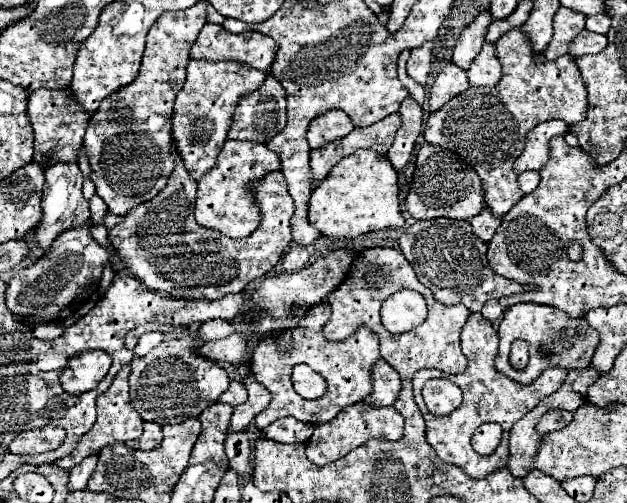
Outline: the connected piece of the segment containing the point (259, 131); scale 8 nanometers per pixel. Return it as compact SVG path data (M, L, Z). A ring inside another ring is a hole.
M270 73L264 79L264 85L256 89L256 93L248 93L248 97L242 97L236 103L236 111L232 117L232 127L228 131L228 139L244 139L244 141L256 141L266 143L272 139L280 129L286 125L286 93L280 81L276 81Z

